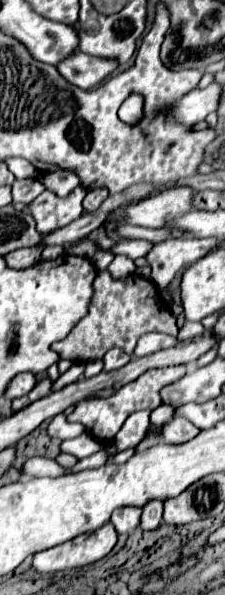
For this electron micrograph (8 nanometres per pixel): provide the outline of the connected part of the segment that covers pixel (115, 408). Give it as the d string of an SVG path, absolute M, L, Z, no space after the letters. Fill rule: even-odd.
M170 366L170 368L158 368L158 370L148 370L142 376L138 376L134 382L128 382L126 386L122 386L120 390L116 390L112 396L108 398L88 398L76 404L74 412L68 416L70 422L80 422L84 424L86 432L96 438L102 444L110 444L114 440L114 436L118 434L118 430L122 428L122 424L126 422L126 418L132 412L144 410L144 408L158 408L162 404L160 400L160 388L164 388L166 384L182 378L186 374L186 366Z

